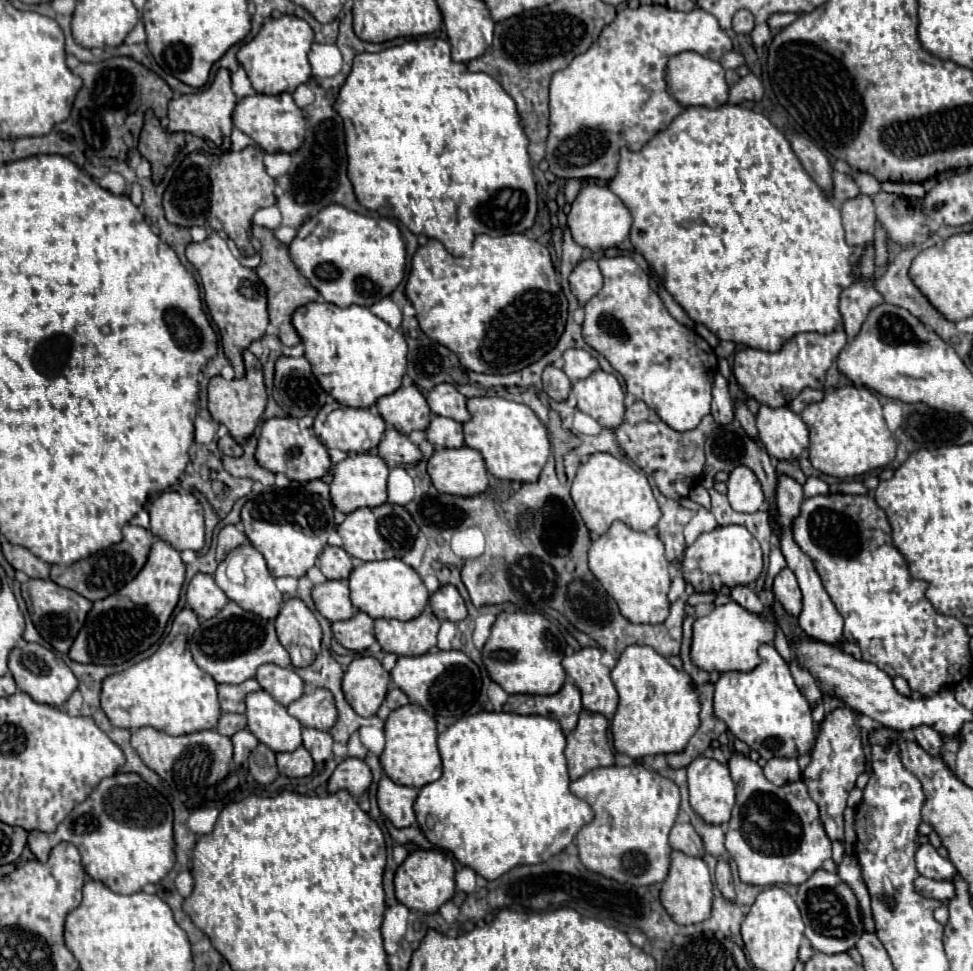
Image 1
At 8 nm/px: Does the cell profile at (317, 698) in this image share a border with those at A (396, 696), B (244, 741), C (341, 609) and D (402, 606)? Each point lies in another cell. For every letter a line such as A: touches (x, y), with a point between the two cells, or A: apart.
A: apart
B: apart
C: apart
D: apart

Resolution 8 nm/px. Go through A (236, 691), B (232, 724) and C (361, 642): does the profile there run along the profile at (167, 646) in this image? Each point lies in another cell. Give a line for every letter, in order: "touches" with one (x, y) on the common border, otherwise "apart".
A: touches (218, 698)
B: touches (218, 720)
C: apart

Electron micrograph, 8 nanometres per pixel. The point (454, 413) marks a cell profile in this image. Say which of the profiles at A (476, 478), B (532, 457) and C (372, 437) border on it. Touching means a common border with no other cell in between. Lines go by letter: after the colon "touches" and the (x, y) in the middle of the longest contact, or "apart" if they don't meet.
A: apart
B: touches (467, 410)
C: apart

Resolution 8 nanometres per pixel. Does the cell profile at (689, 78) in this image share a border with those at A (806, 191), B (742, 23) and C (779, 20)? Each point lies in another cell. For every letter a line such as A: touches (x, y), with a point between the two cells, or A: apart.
A: touches (705, 106)
B: apart
C: apart

